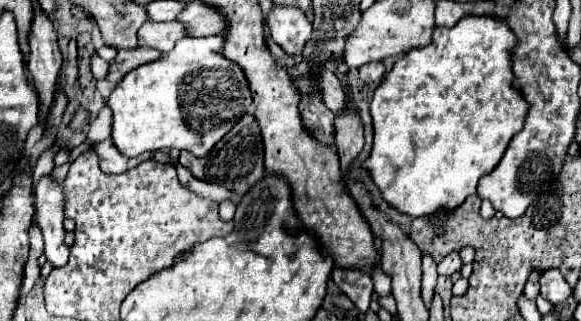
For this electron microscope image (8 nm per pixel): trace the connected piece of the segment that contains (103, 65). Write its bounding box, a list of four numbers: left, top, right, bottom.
[91,53,109,79]

